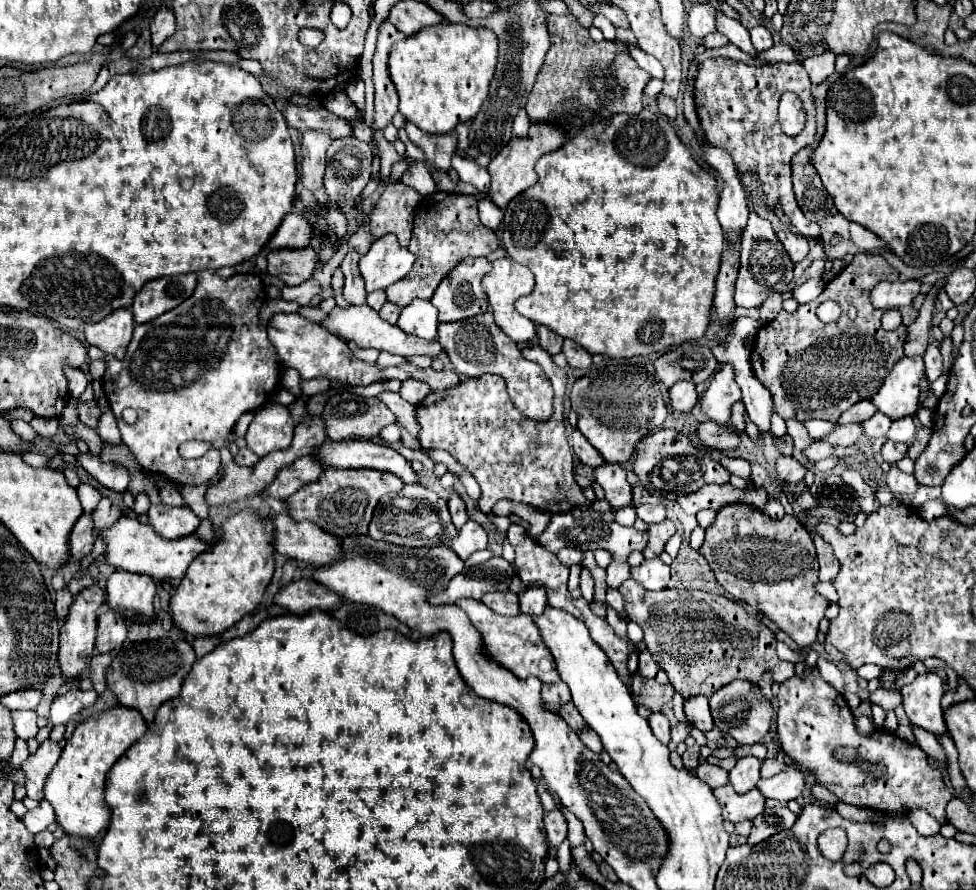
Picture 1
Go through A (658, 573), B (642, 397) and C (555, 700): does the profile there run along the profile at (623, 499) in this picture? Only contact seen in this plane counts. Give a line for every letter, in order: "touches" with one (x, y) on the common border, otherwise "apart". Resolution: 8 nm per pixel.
A: apart
B: touches (615, 463)
C: apart

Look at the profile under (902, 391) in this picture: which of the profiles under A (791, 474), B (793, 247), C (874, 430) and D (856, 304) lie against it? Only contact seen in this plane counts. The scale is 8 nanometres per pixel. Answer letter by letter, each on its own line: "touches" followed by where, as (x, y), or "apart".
A: apart
B: apart
C: touches (885, 415)
D: touches (887, 376)

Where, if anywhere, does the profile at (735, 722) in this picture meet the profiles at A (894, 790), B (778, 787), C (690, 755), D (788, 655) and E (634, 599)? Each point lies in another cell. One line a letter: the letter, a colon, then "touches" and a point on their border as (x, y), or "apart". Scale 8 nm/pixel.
A: touches (774, 716)
B: apart
C: apart
D: apart
E: touches (732, 681)

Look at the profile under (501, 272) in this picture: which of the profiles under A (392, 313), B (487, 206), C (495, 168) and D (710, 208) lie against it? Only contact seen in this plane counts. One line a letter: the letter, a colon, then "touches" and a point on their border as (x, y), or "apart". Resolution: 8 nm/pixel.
A: apart
B: apart
C: apart
D: touches (528, 293)

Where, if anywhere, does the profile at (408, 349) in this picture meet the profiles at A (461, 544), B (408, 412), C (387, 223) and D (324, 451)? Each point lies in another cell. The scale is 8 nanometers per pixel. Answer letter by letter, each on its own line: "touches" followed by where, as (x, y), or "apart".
A: apart
B: apart
C: apart
D: apart

